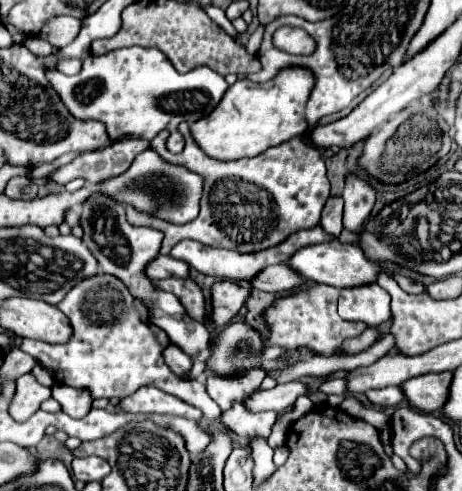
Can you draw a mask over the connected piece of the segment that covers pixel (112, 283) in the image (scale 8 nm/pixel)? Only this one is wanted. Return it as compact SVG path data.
M109 274L87 278L85 282L79 282L57 306L69 316L73 338L65 346L25 338L21 342L21 350L31 354L41 366L53 370L57 384L85 388L91 398L125 398L141 386L155 386L169 392L203 412L199 426L211 436L209 426L213 426L221 416L219 406L205 394L205 388L197 388L197 382L185 382L171 374L161 358L161 350L169 344L167 334L149 324L135 306L135 298L129 290L125 290L125 284L119 278Z

